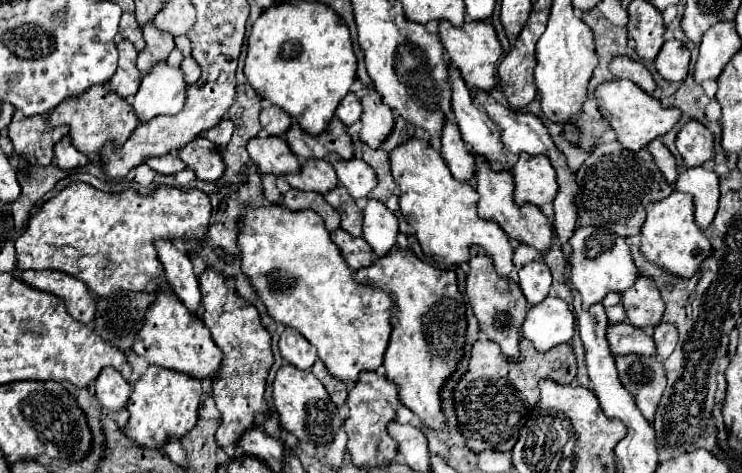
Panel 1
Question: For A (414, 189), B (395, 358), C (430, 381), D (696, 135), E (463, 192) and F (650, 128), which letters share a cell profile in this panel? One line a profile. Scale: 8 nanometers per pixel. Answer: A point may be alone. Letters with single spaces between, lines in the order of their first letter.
A E
B C
D
F

